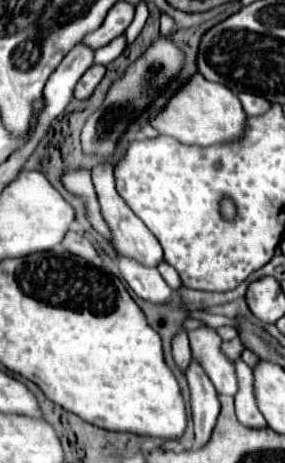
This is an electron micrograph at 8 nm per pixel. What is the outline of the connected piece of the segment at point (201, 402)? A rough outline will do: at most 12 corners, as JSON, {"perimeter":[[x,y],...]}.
{"perimeter":[[197,361],[187,369],[195,447],[209,441],[219,415],[217,391]]}

